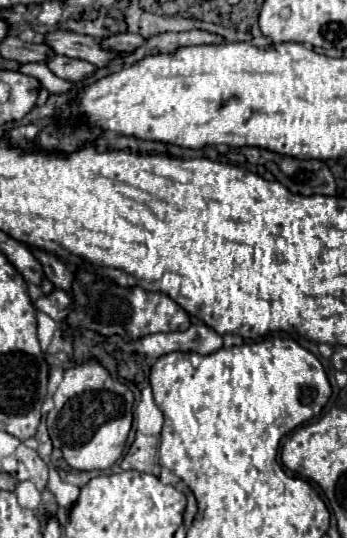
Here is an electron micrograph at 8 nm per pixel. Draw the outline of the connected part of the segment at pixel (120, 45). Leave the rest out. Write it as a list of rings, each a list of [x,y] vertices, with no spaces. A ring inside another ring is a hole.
[[[115,34],[103,40],[103,44],[117,52],[133,52],[145,44],[145,38],[141,34]]]

